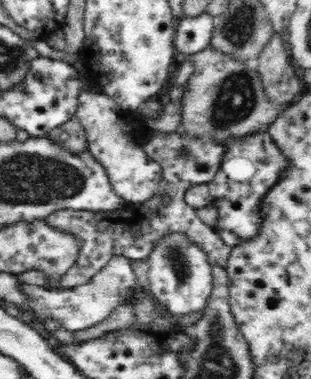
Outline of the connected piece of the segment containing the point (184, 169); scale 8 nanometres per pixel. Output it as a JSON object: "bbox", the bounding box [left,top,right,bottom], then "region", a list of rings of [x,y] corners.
{"bbox":[45,133,232,289],"region":[[[184,133],[160,134],[152,140],[145,142],[145,148],[152,155],[152,160],[161,160],[166,167],[159,187],[154,196],[143,203],[128,204],[126,208],[116,208],[108,213],[86,211],[86,209],[58,209],[45,217],[49,226],[57,230],[71,232],[81,239],[77,260],[61,276],[58,282],[59,289],[72,289],[73,287],[89,283],[93,276],[102,270],[112,256],[122,255],[131,260],[147,261],[160,236],[172,232],[188,236],[188,241],[194,243],[206,253],[208,263],[212,268],[222,267],[227,270],[227,260],[232,247],[228,246],[219,233],[211,225],[204,223],[196,215],[196,209],[186,204],[184,192],[195,184],[206,184],[218,172],[224,153],[228,151],[221,144],[208,140],[189,140]]]}

